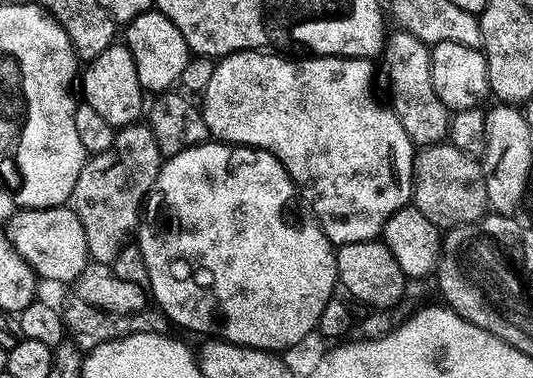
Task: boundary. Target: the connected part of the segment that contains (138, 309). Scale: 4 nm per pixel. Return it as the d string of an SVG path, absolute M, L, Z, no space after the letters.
M87 262L80 277L74 279L67 291L70 292L66 295L66 304L61 304L60 307L62 321L66 324L69 338L80 349L99 347L101 343L131 335L133 331L144 331L159 326L157 314L146 316L148 295L144 288L132 281L120 281L113 266Z

